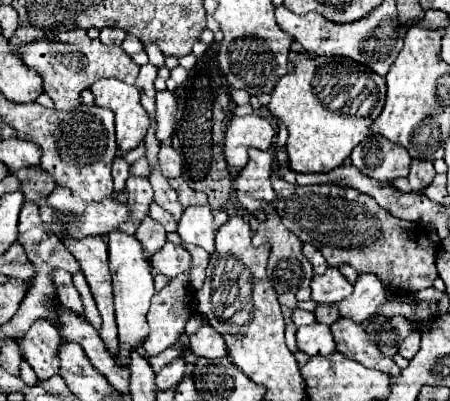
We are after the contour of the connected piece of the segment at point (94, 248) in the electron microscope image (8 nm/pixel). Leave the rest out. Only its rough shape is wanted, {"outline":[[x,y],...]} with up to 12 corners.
{"outline":[[100,236],[62,238],[78,260],[102,316],[98,330],[112,356],[118,334],[108,250]]}

